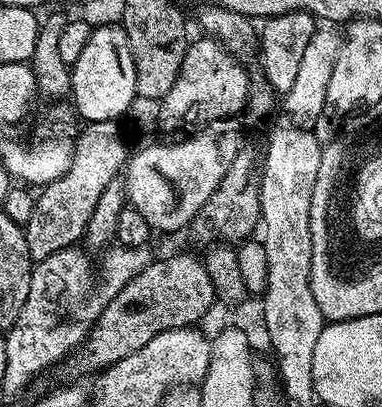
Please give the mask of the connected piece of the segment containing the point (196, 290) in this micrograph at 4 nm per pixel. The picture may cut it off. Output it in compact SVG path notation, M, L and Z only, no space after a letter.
M171 255L168 259L156 258L117 297L105 305L99 320L93 324L82 347L71 352L65 360L65 368L72 375L72 380L79 381L89 371L96 372L110 363L121 361L121 357L129 357L141 345L153 341L157 333L190 327L198 324L216 302L213 281L209 281L209 273L205 269L203 259L195 255Z

